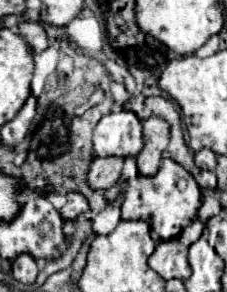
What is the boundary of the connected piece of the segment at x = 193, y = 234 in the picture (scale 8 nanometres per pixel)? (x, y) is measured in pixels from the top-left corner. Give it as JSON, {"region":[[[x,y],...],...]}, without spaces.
{"region":[[[198,218],[192,220],[192,224],[188,224],[188,228],[184,228],[184,232],[180,234],[180,242],[182,242],[184,246],[194,244],[194,242],[200,238],[202,230],[204,230],[204,224],[202,224]]]}

